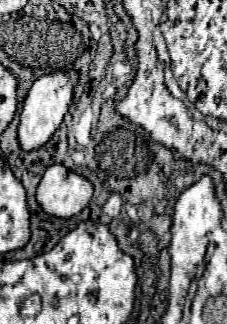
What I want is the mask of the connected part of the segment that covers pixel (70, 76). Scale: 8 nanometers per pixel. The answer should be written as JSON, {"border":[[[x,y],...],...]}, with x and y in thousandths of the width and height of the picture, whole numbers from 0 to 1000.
{"border":[[[247,219],[220,231],[185,231],[176,244],[141,256],[106,306],[106,330],[97,330],[88,380],[79,380],[79,441],[97,466],[150,466],[185,454],[238,417],[238,404],[264,392],[300,343],[300,324],[317,312],[317,275],[335,262],[335,244],[344,244],[335,219]]]}

